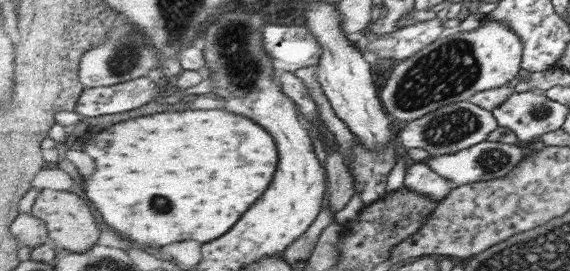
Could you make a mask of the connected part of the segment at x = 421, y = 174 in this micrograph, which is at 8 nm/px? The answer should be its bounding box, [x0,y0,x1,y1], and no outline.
[404,162,451,201]

